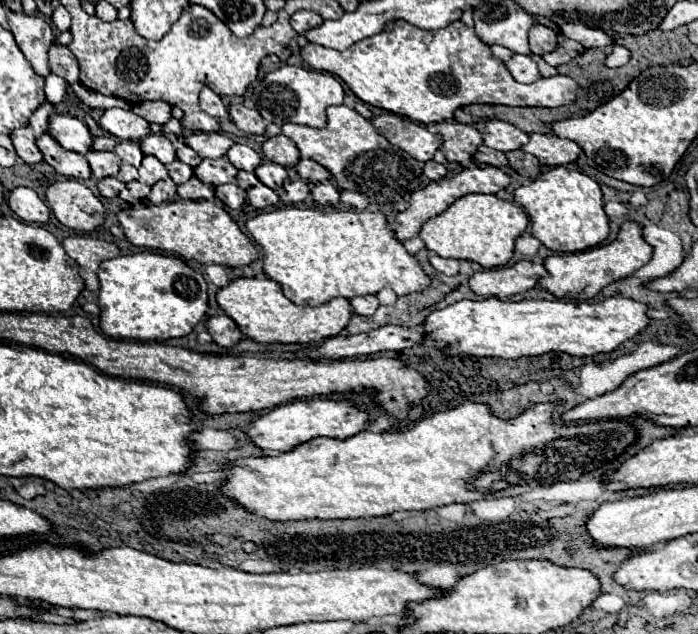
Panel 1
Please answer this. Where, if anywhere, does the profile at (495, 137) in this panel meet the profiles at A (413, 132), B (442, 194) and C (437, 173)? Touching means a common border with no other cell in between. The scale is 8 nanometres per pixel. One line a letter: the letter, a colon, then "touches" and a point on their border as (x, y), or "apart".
A: apart
B: apart
C: apart

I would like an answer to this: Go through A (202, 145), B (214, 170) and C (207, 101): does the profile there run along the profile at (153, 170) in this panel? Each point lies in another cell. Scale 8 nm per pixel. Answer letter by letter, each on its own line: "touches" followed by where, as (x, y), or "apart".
A: apart
B: apart
C: apart

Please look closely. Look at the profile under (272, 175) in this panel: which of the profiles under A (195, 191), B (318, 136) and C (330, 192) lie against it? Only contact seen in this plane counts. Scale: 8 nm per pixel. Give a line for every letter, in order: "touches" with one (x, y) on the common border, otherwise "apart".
A: apart
B: apart
C: apart

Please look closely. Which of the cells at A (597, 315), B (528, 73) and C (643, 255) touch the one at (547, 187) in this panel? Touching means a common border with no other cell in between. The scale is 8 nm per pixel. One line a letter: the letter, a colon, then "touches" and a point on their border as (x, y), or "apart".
A: apart
B: apart
C: touches (579, 251)

